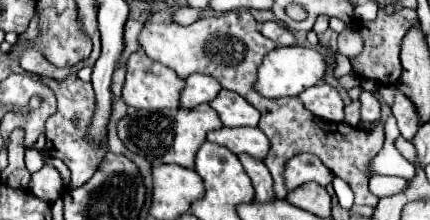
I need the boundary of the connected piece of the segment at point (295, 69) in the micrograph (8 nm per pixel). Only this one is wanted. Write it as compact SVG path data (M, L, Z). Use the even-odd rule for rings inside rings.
M305 46L277 48L277 50L271 50L271 54L267 54L267 58L263 58L263 62L259 66L257 90L267 98L297 96L305 88L319 84L325 76L325 70L327 70L327 58L313 48L305 48Z

